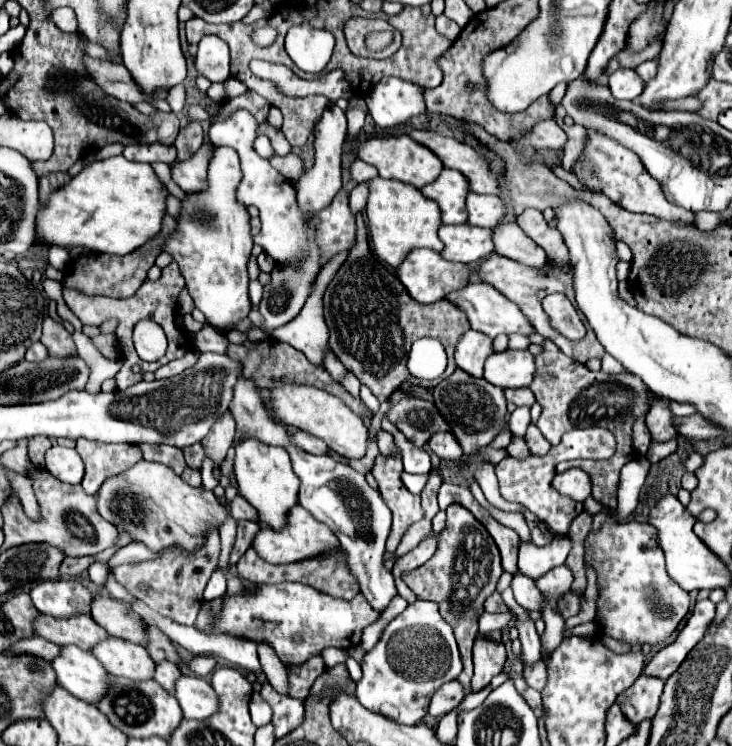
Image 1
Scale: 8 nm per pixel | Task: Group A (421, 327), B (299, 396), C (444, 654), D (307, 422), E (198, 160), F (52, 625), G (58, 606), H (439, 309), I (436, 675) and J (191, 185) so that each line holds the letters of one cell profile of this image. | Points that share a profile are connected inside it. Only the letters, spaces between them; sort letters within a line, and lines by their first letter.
A H
B D
C I
E J
F
G

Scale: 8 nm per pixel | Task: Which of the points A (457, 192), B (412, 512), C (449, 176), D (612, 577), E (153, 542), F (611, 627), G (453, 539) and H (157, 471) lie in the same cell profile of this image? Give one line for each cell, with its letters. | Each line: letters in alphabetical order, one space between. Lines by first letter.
A C
B
D F
E H
G

